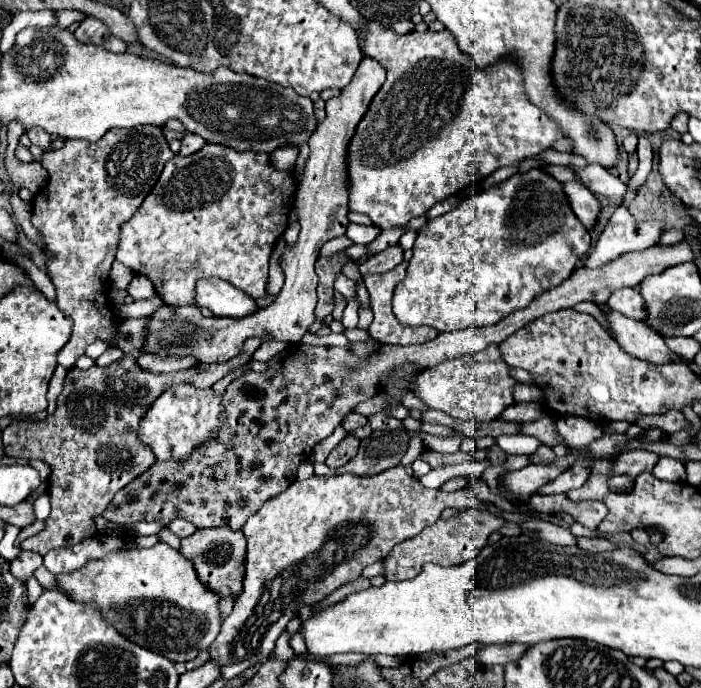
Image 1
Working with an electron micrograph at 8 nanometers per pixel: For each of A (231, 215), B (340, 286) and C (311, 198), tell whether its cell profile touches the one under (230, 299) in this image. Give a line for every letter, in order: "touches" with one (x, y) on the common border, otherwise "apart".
A: touches (225, 281)
B: apart
C: touches (236, 317)

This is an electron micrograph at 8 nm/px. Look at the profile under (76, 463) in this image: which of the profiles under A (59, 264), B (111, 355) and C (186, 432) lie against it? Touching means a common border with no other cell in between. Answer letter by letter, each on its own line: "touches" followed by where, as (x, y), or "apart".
A: touches (116, 334)
B: touches (114, 361)
C: touches (151, 406)

